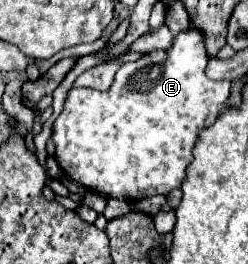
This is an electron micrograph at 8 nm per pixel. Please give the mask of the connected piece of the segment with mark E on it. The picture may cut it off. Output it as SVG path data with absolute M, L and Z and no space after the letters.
M189 28L173 38L169 50L155 50L145 54L137 62L125 64L117 72L113 88L109 92L97 92L91 88L71 88L63 112L53 122L55 160L61 170L83 184L87 190L105 192L117 200L141 200L145 196L167 196L173 188L179 188L185 180L185 170L193 160L193 144L209 112L219 112L219 106L229 98L229 82L209 80L205 74L209 56L205 50L205 36L199 28Z

